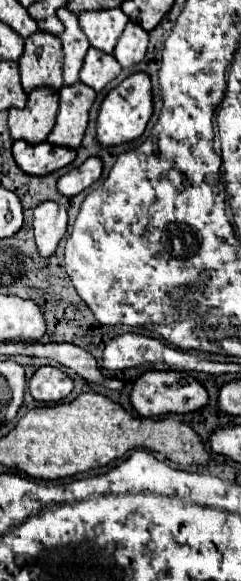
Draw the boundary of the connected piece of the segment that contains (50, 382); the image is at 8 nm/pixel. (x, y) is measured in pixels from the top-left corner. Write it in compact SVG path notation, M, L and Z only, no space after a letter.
M42 366L32 374L28 388L32 398L38 402L58 402L58 400L64 400L72 392L74 384L70 376L64 374L60 368Z

